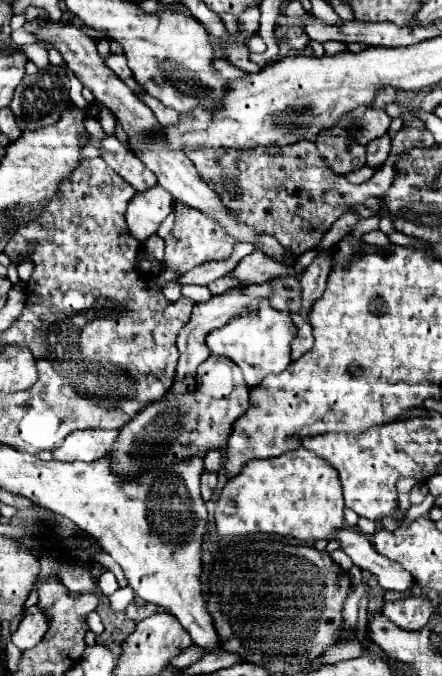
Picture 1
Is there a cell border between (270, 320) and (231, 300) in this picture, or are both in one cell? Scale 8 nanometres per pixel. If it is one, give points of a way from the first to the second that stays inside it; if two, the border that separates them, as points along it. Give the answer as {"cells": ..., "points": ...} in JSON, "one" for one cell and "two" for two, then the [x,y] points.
{"cells":"two","points":[[210,334],[210,331],[225,327],[237,316],[251,312],[255,302],[259,302],[259,300],[270,302]]}

